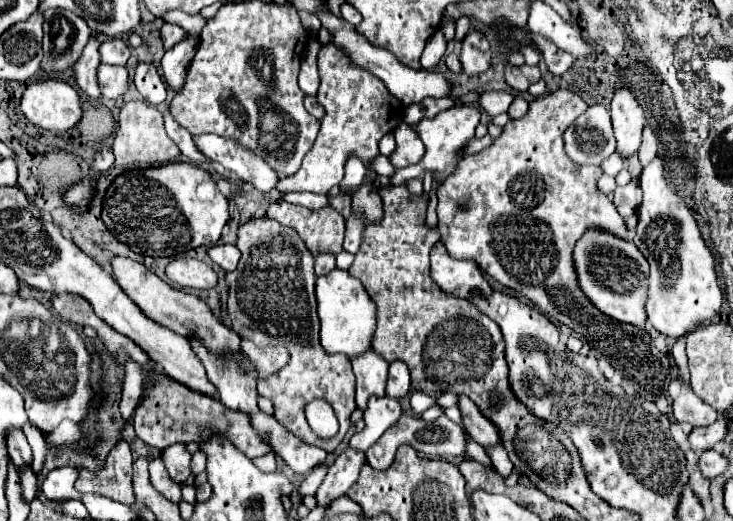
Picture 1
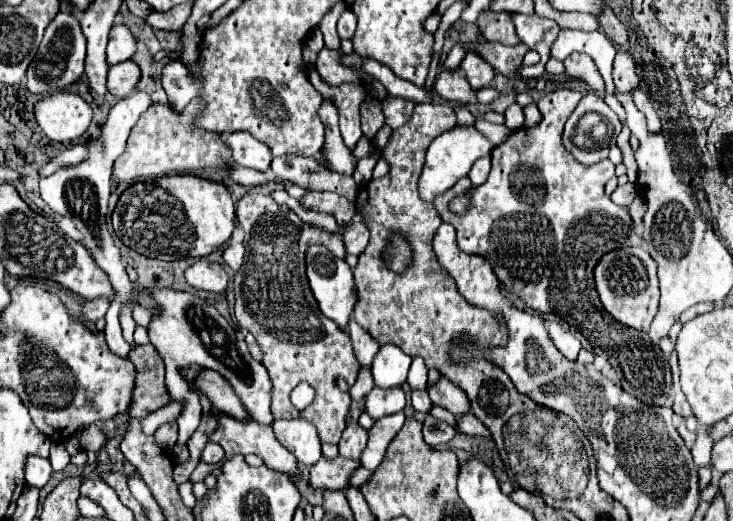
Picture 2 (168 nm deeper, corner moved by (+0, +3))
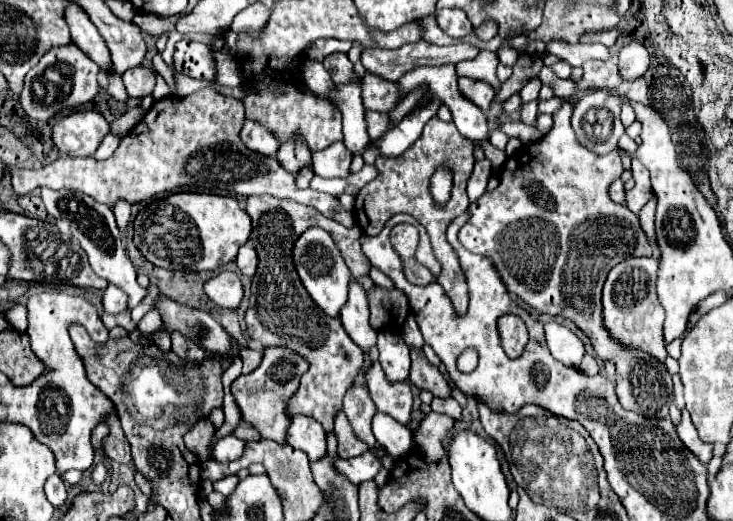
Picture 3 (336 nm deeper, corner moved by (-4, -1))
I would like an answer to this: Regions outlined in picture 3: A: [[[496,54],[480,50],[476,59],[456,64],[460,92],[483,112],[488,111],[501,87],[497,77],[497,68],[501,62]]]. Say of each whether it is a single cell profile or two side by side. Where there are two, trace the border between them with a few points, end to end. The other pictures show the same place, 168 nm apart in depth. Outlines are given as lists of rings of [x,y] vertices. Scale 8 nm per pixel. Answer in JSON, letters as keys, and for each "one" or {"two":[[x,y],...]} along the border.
{"A":{"two":[[459,78],[461,76],[469,76],[486,80],[497,91]]}}

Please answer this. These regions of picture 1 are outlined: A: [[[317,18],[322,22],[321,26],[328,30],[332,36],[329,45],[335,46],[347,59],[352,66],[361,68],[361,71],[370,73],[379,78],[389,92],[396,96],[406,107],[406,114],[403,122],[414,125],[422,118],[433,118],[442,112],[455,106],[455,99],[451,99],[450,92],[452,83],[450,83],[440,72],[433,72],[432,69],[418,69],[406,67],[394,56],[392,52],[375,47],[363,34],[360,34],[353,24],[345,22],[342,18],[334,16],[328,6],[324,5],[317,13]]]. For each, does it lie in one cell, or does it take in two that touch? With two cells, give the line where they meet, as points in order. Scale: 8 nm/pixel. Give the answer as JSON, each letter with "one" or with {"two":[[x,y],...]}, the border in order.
{"A":{"two":[[449,97],[428,96],[406,107]]}}

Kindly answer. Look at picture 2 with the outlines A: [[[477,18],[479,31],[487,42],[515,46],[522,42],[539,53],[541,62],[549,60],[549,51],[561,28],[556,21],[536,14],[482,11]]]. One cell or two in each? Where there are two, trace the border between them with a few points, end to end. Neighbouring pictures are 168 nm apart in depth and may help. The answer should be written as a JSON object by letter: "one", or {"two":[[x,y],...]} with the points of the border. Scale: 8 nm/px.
{"A":{"two":[[511,14],[510,20],[514,31],[521,41]]}}

